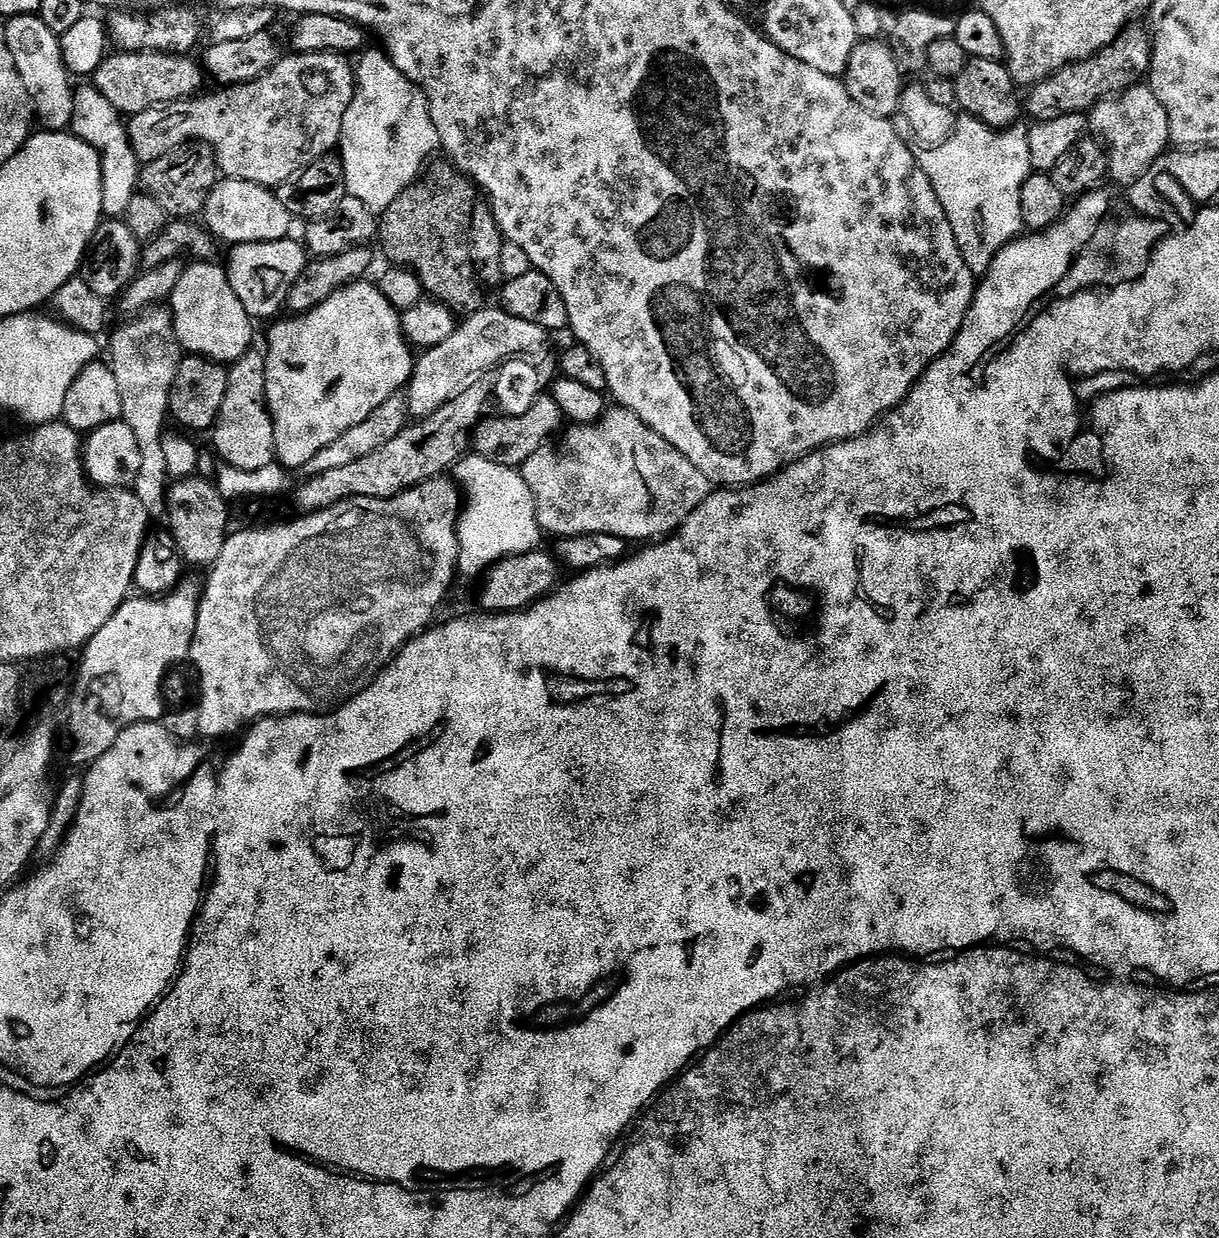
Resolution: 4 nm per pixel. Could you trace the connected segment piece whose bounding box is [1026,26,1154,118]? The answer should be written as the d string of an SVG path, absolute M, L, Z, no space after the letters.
M1129 26L1110 46L1091 56L1088 60L1079 60L1076 64L1067 64L1053 76L1047 76L1031 89L1026 96L1026 108L1033 112L1033 117L1044 118L1049 114L1065 116L1071 112L1087 113L1102 100L1107 100L1147 77L1152 67L1153 37L1148 36L1144 28Z

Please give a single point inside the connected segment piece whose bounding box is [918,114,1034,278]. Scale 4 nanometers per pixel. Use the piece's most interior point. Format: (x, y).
(978, 173)

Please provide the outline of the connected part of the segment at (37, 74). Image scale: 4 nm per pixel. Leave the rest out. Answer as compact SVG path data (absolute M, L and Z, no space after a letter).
M39 15L18 16L6 23L6 46L10 46L14 66L18 74L22 74L22 83L26 85L26 94L30 94L39 127L45 132L65 131L72 122L75 91L73 77L62 58L60 37L40 20Z

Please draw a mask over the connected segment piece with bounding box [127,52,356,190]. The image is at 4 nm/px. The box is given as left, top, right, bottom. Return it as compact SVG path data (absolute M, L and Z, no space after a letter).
M296 52L295 54L281 55L280 61L277 62L271 70L266 74L262 74L262 78L258 78L254 82L246 82L245 84L234 84L231 86L221 87L220 92L212 92L209 96L205 94L197 94L191 100L179 100L178 102L170 102L169 104L159 104L150 110L142 110L142 114L131 117L127 121L130 146L137 156L141 165L149 164L158 159L162 154L166 154L170 150L180 148L184 144L199 142L207 144L212 149L212 153L216 156L217 169L229 180L241 180L242 182L254 182L260 184L263 188L277 189L282 184L287 184L293 178L300 175L310 162L314 162L319 156L327 156L339 145L340 135L342 134L342 122L346 118L346 110L350 106L350 102L356 93L356 70L347 55L338 52Z

